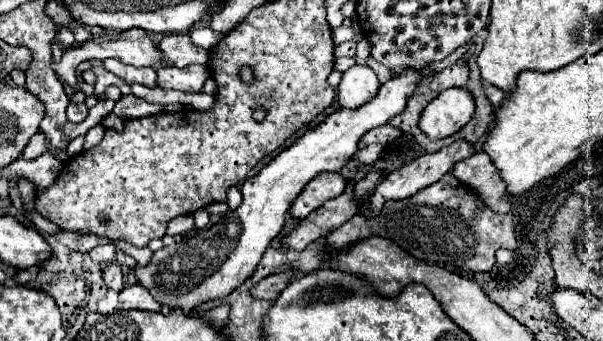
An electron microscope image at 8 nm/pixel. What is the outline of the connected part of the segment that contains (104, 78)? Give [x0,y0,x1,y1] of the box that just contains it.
[91,66,131,98]

